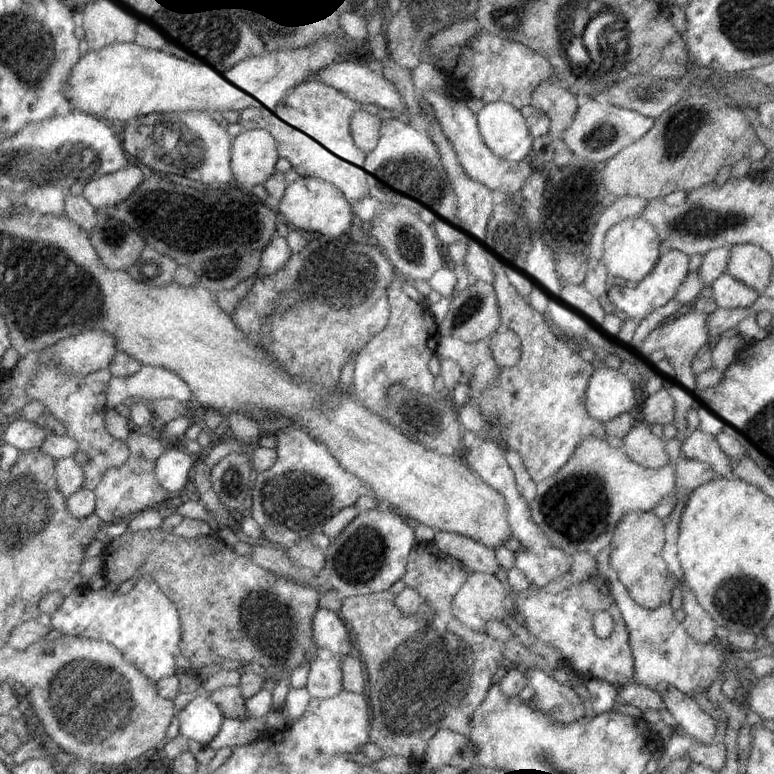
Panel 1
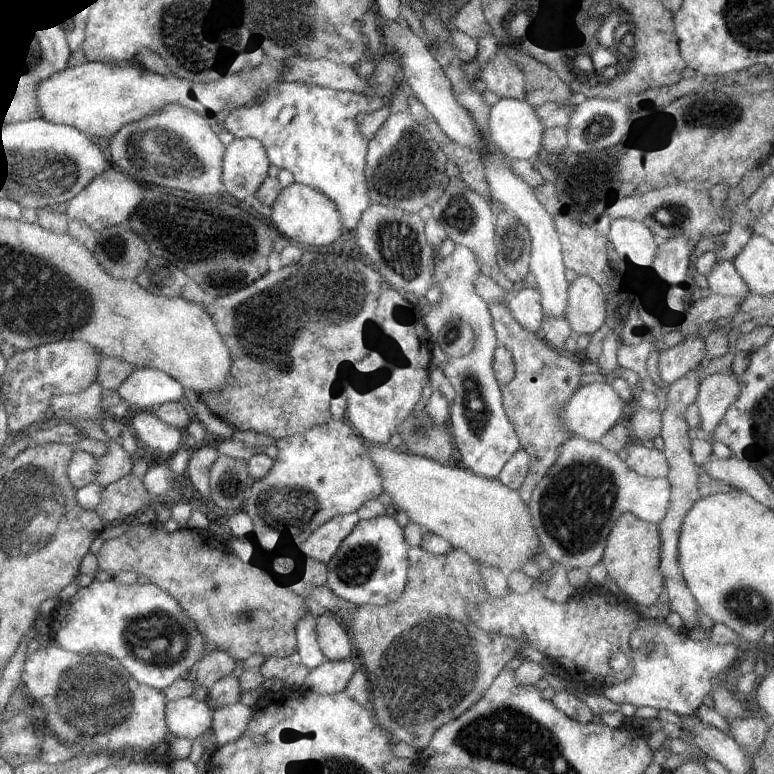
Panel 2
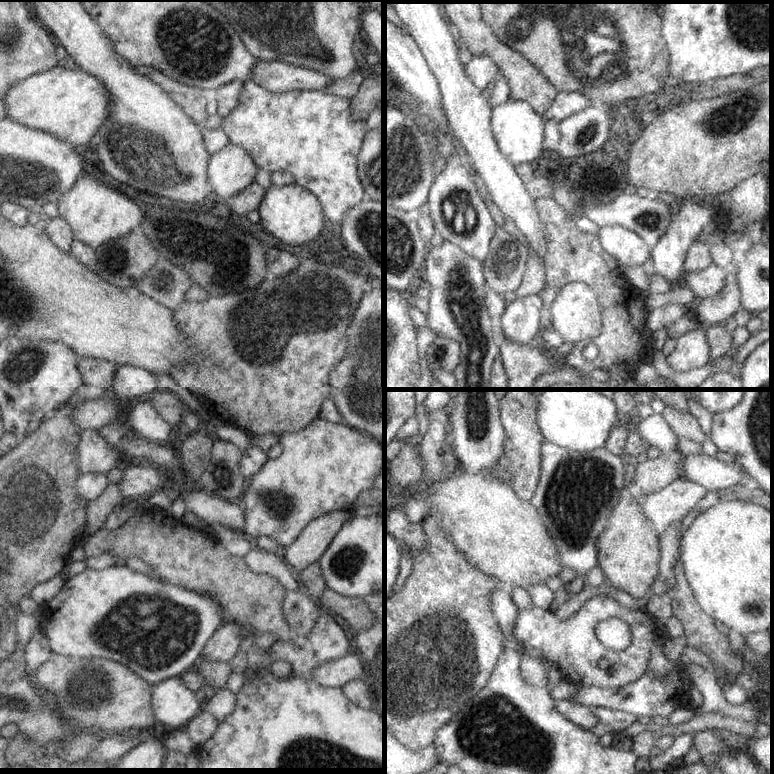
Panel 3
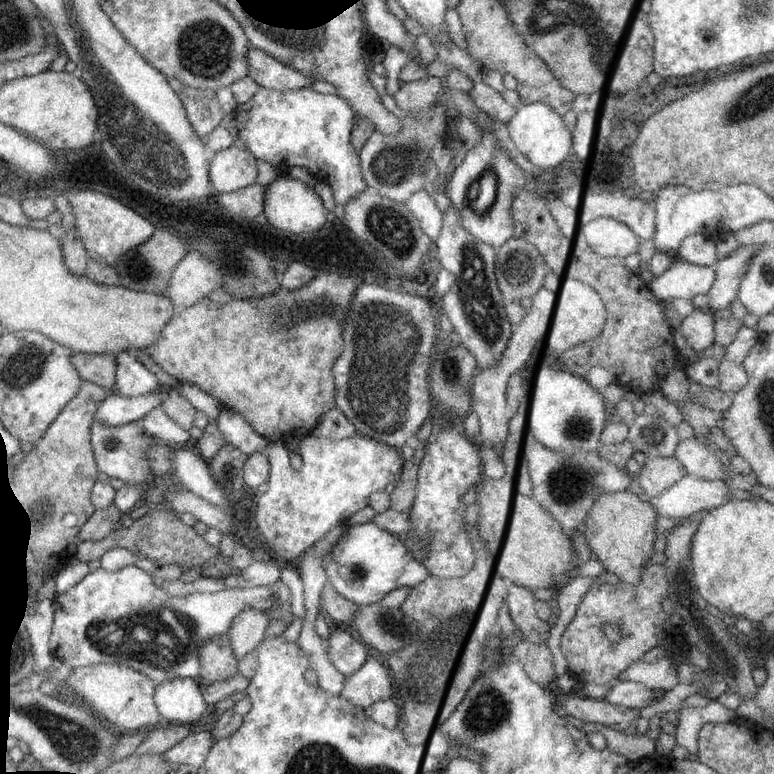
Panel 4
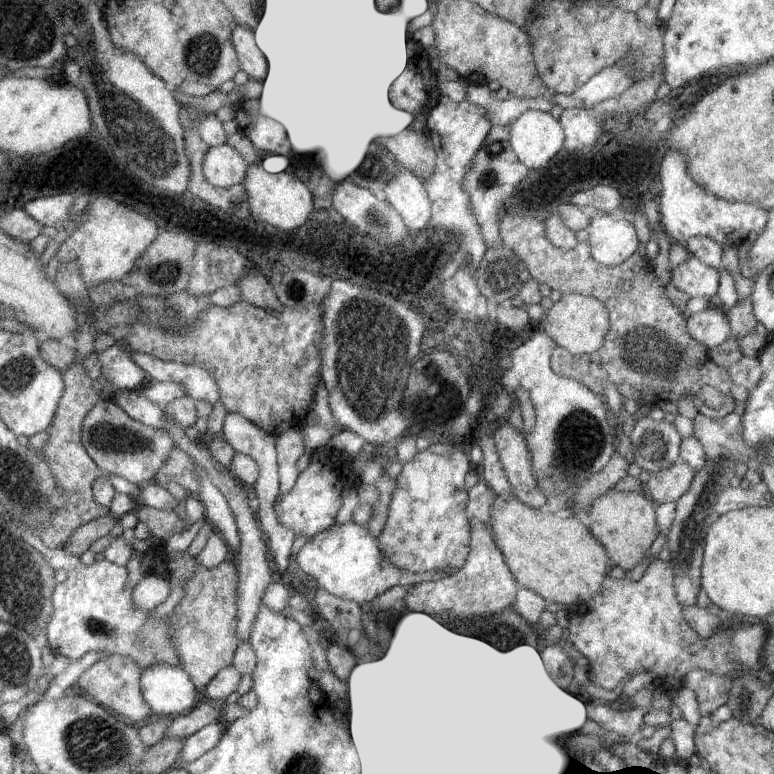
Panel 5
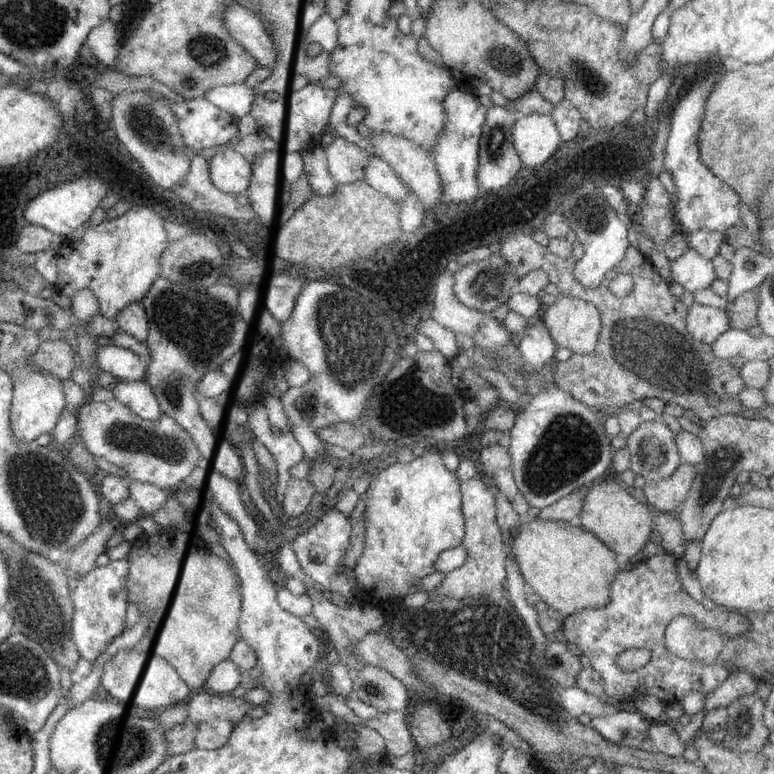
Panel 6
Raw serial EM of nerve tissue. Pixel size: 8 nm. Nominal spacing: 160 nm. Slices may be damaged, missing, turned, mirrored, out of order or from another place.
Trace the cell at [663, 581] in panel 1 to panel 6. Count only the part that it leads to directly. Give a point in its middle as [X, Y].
[610, 512]

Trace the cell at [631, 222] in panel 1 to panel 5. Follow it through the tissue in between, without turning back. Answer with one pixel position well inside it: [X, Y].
[612, 241]

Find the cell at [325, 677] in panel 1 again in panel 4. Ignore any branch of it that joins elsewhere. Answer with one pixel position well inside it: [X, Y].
[372, 683]

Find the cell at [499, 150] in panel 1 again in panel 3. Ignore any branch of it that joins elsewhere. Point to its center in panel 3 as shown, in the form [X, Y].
[520, 131]

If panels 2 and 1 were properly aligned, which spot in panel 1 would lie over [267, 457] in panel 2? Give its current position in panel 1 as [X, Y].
[270, 453]

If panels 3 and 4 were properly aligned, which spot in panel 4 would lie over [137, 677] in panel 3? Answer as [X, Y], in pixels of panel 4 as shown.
[148, 685]

